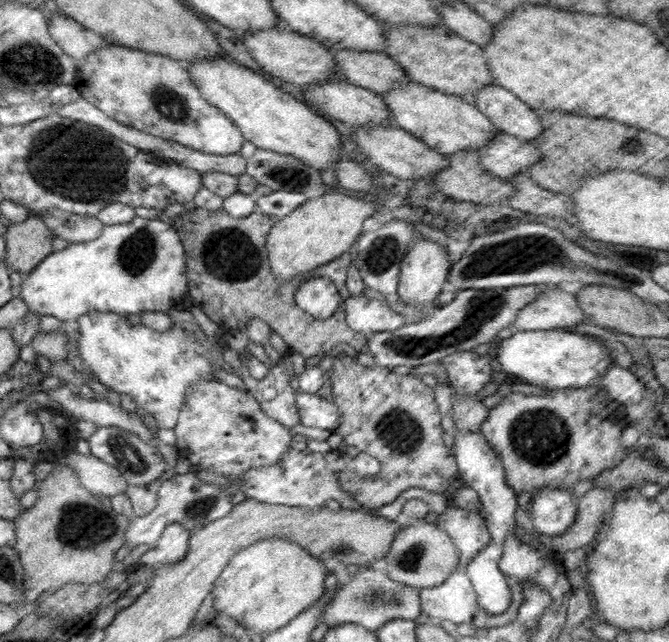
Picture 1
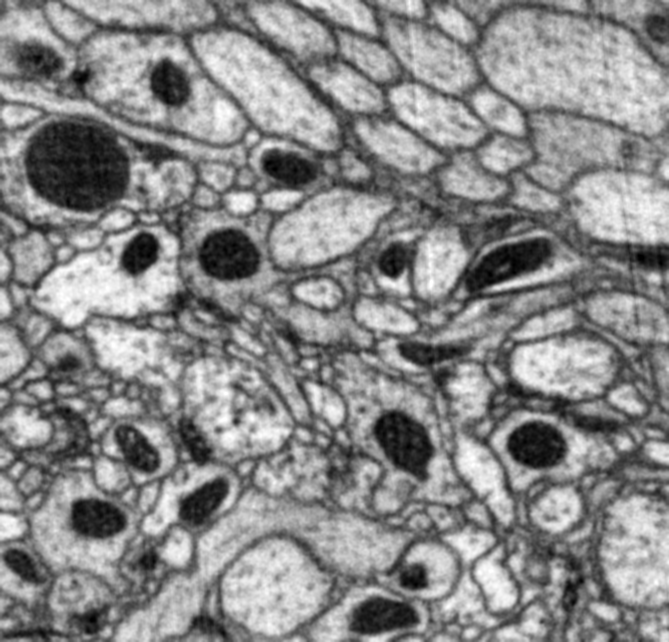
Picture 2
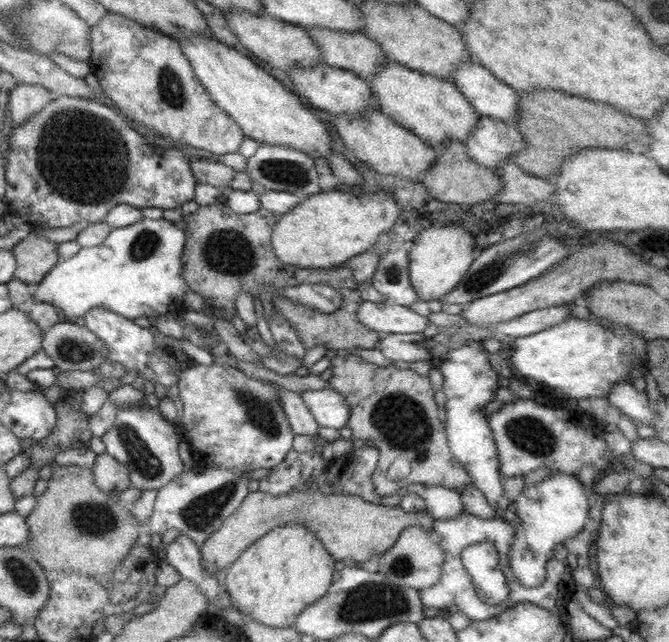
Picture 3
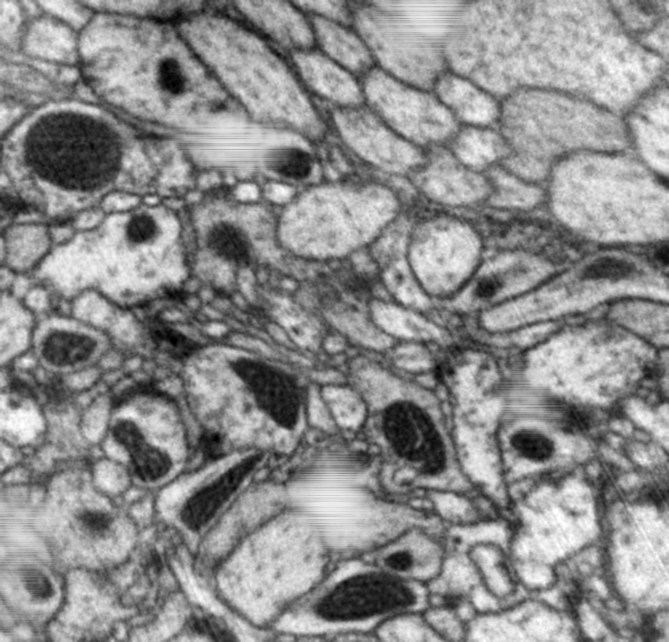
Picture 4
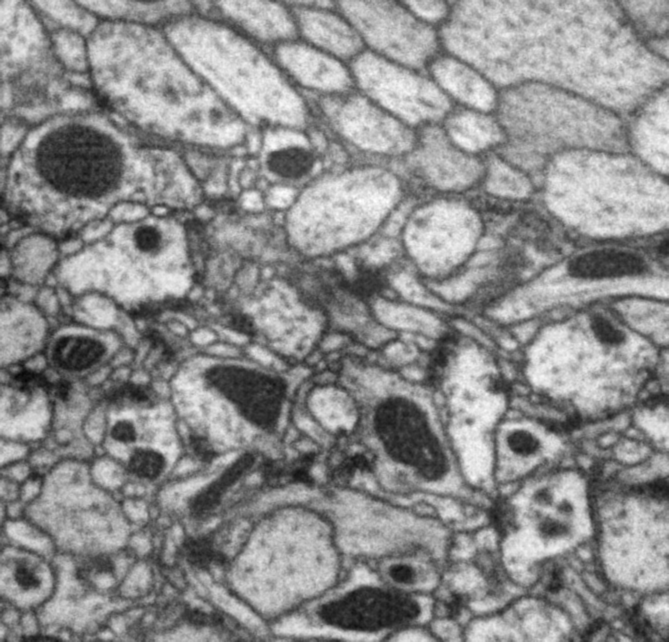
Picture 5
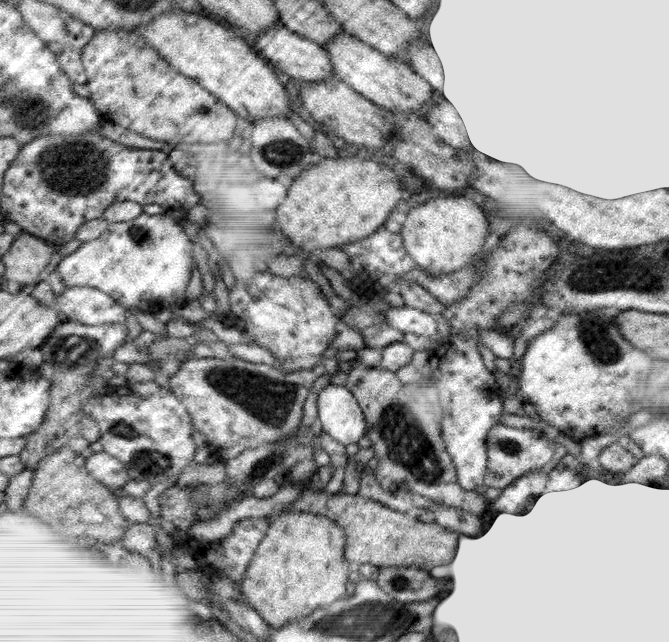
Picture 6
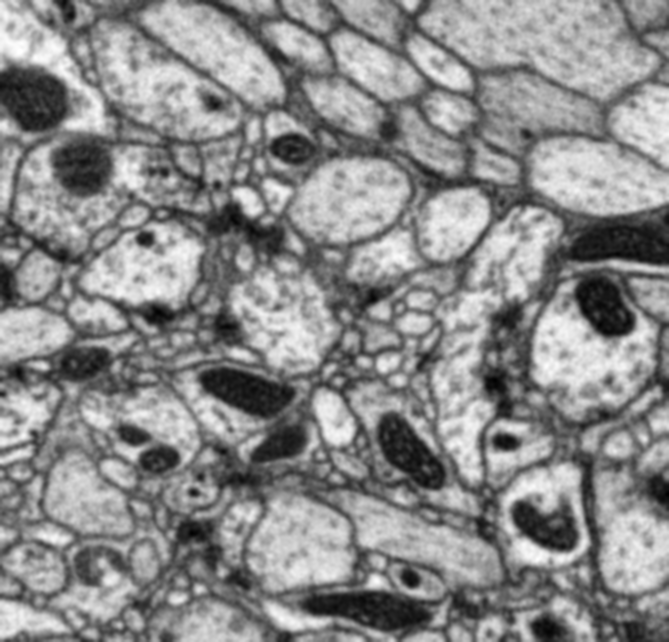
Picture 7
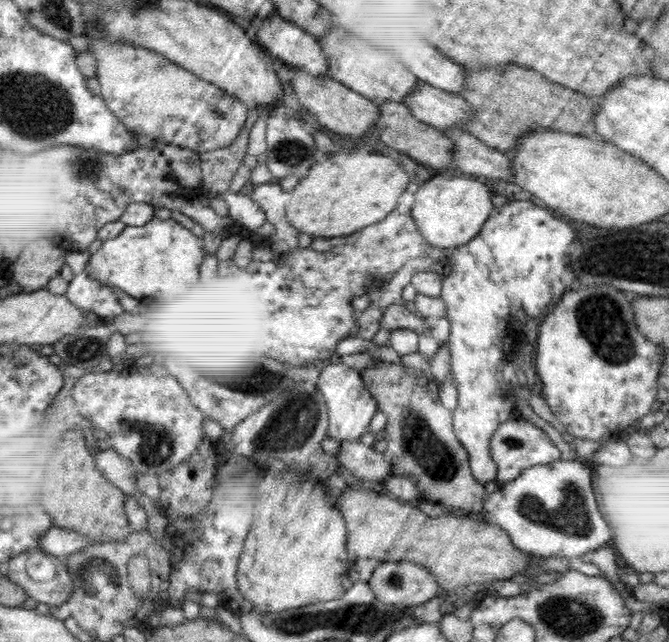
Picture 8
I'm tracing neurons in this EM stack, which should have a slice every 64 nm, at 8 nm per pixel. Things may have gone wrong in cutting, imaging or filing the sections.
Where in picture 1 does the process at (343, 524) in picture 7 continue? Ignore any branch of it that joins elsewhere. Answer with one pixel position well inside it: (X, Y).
(266, 583)

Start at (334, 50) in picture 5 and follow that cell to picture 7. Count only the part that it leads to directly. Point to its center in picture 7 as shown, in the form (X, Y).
(306, 7)

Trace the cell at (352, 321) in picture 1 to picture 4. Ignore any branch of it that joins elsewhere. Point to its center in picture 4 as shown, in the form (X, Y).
(394, 320)

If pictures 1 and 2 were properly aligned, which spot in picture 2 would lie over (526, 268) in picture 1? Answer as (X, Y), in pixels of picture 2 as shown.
(535, 271)

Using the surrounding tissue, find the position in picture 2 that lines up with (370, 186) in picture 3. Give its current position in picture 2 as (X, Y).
(373, 175)

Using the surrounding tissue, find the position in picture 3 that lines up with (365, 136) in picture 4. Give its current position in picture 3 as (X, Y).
(365, 134)

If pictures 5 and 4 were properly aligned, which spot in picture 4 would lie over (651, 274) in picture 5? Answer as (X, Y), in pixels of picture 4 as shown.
(656, 278)

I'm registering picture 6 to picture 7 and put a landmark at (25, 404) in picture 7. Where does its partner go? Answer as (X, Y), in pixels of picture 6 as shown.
(18, 396)

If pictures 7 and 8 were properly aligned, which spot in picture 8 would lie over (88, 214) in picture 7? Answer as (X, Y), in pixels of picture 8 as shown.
(89, 209)

